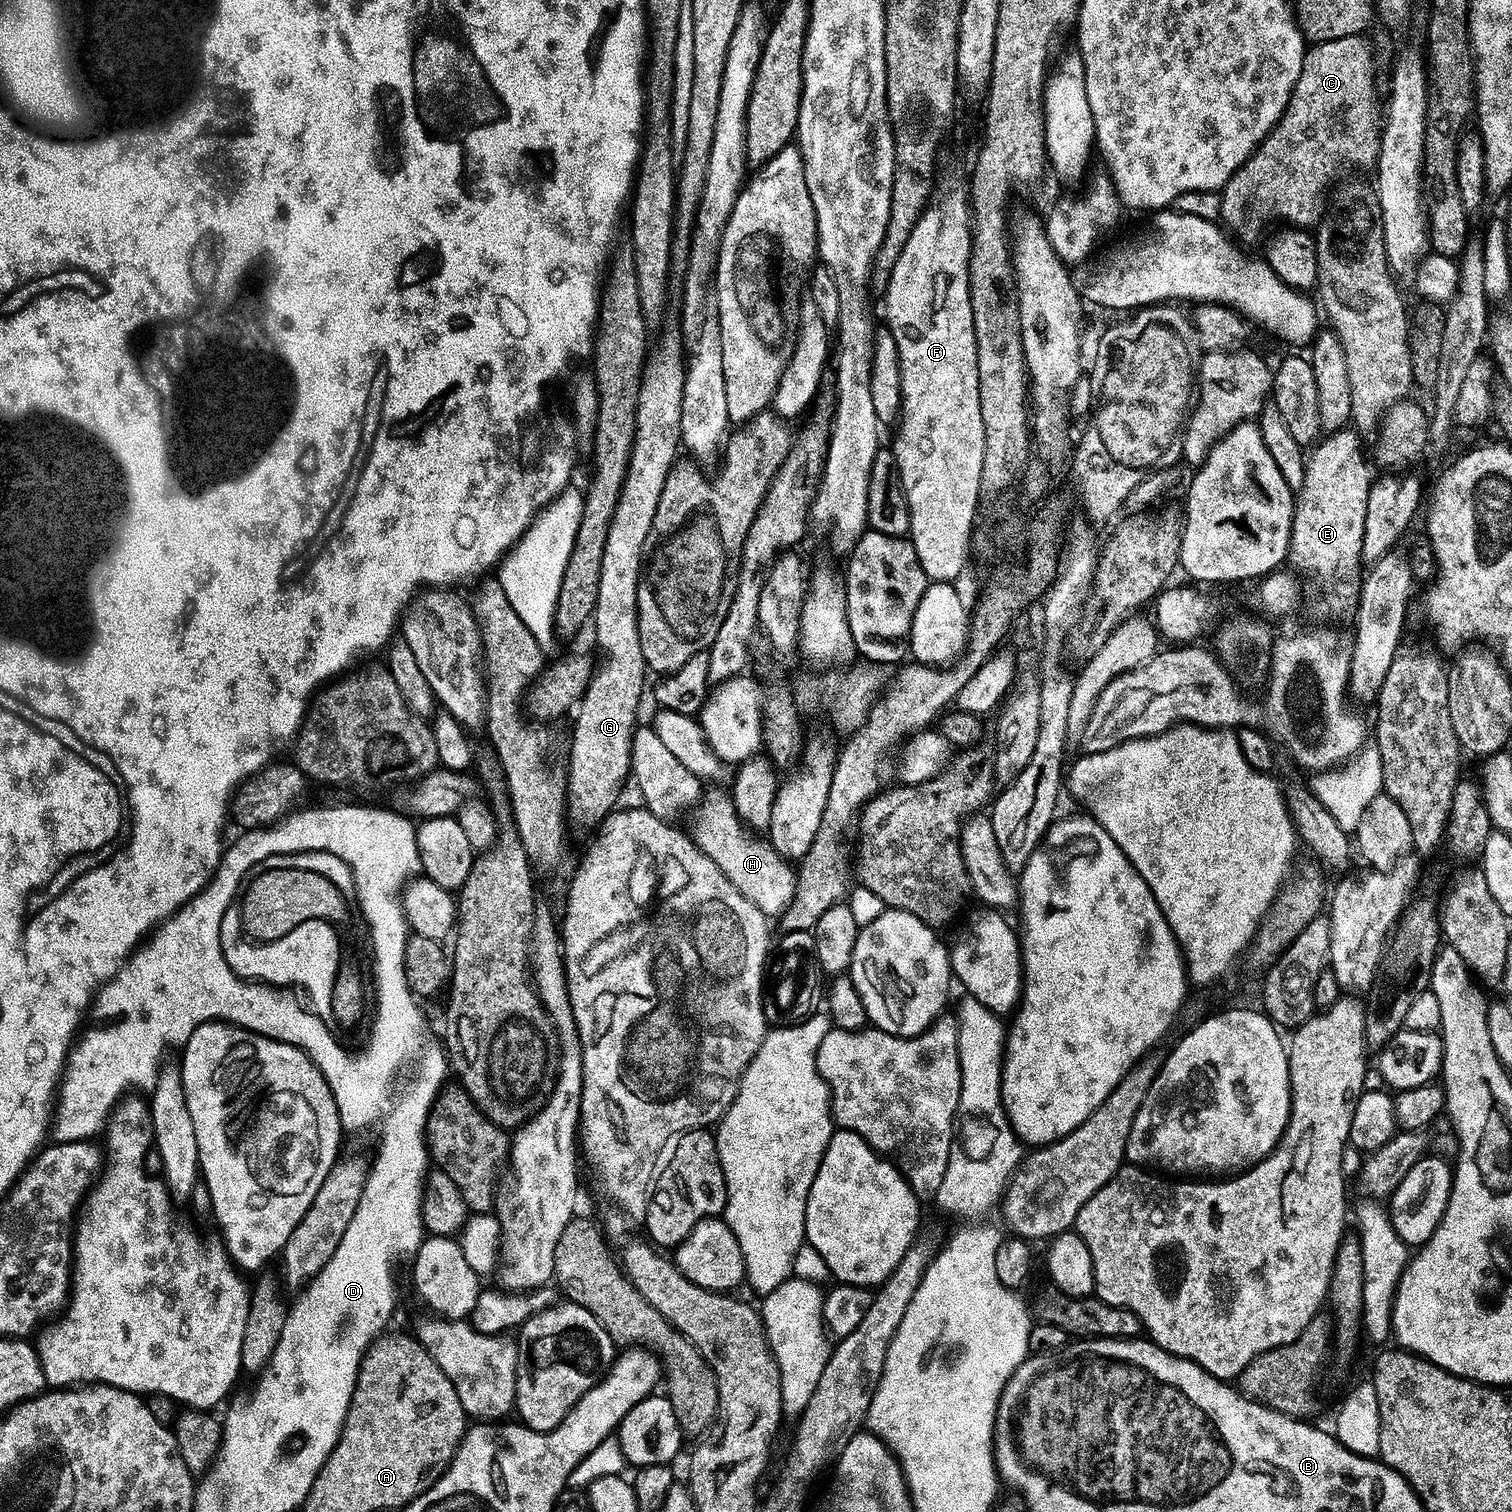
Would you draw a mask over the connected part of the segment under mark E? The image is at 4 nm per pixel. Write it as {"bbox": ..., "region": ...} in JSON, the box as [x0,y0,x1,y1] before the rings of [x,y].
{"bbox":[1288,428,1374,622],"region":[[[1350,428],[1331,433],[1326,439],[1323,439],[1315,447],[1314,451],[1316,452],[1313,456],[1310,456],[1304,484],[1298,491],[1295,501],[1288,562],[1289,565],[1295,566],[1293,569],[1297,573],[1302,572],[1328,582],[1329,592],[1324,593],[1320,599],[1314,600],[1310,604],[1311,612],[1321,616],[1324,619],[1321,621],[1324,622],[1326,622],[1326,619],[1342,613],[1348,607],[1350,607],[1349,609],[1355,607],[1361,591],[1362,571],[1360,572],[1360,566],[1362,567],[1364,562],[1362,559],[1363,536],[1369,492],[1371,492],[1374,483],[1373,477],[1370,478],[1368,464],[1364,460],[1362,443],[1364,443],[1363,439],[1358,432]]]}

